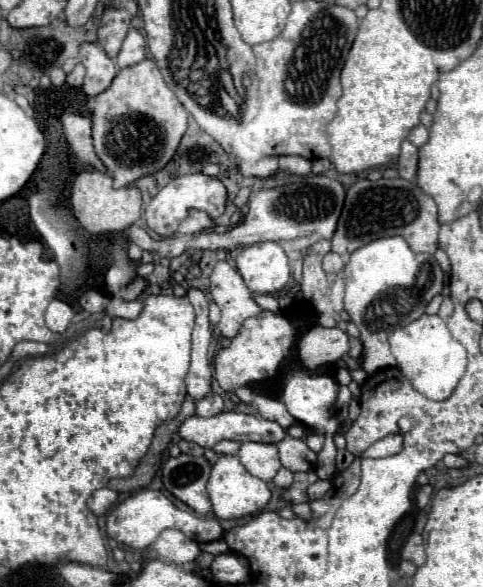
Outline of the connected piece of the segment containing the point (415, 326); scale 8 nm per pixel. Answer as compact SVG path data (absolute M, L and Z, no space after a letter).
M423 314L411 324L393 330L389 334L389 344L403 376L413 384L417 392L431 400L445 400L465 374L465 348L455 342L447 324L439 316Z

